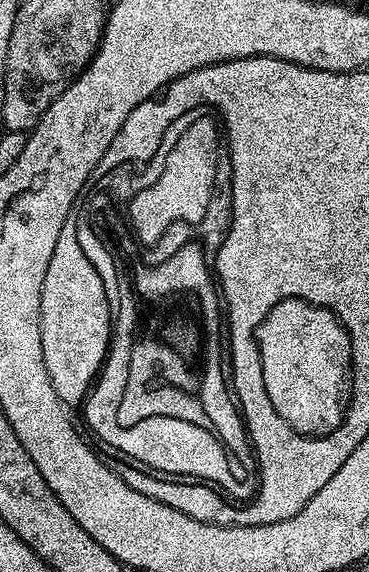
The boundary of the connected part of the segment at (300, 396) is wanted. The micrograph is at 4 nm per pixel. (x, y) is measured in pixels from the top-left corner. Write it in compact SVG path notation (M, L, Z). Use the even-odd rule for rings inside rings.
M297 298L292 300L282 300L279 304L274 304L268 309L267 314L263 320L258 324L258 331L256 333L258 342L258 359L262 361L262 373L264 374L264 390L268 390L268 398L272 402L272 406L276 410L276 414L280 418L284 418L284 422L292 431L300 433L302 436L326 436L333 430L330 426L330 376L340 376L342 370L340 366L353 366L351 362L351 340L350 333L338 320L338 316L329 308L322 308L318 304L310 304L307 300L299 300Z

